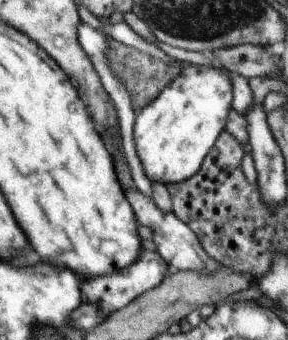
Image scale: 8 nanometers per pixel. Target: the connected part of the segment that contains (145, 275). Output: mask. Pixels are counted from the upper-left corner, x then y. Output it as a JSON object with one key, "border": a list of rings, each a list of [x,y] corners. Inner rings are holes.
{"border":[[[144,250],[140,260],[131,267],[125,268],[122,272],[115,272],[112,276],[102,276],[88,280],[82,286],[84,302],[100,304],[106,312],[116,312],[127,307],[133,300],[160,286],[168,277],[172,269],[159,252]]]}

